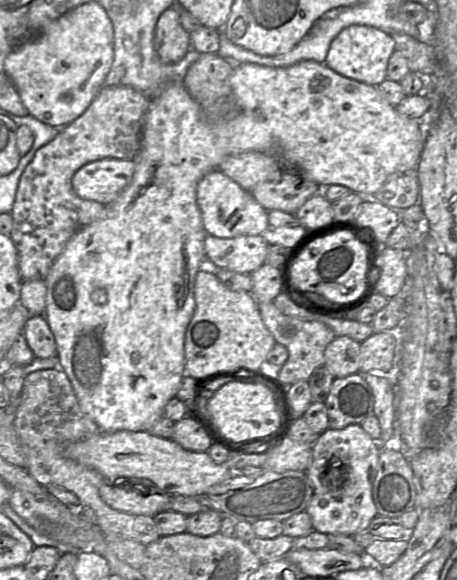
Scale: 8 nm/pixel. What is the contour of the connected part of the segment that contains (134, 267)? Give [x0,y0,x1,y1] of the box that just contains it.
[44,60,426,432]

